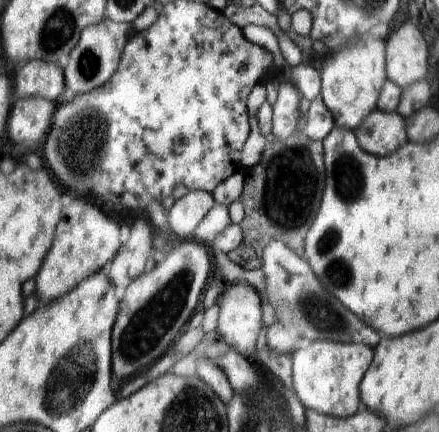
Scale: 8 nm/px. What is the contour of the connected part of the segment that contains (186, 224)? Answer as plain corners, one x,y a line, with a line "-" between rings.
201,190
186,192
182,198
174,201
168,211
168,220
175,239
192,240
196,227
210,212
214,203
212,193

